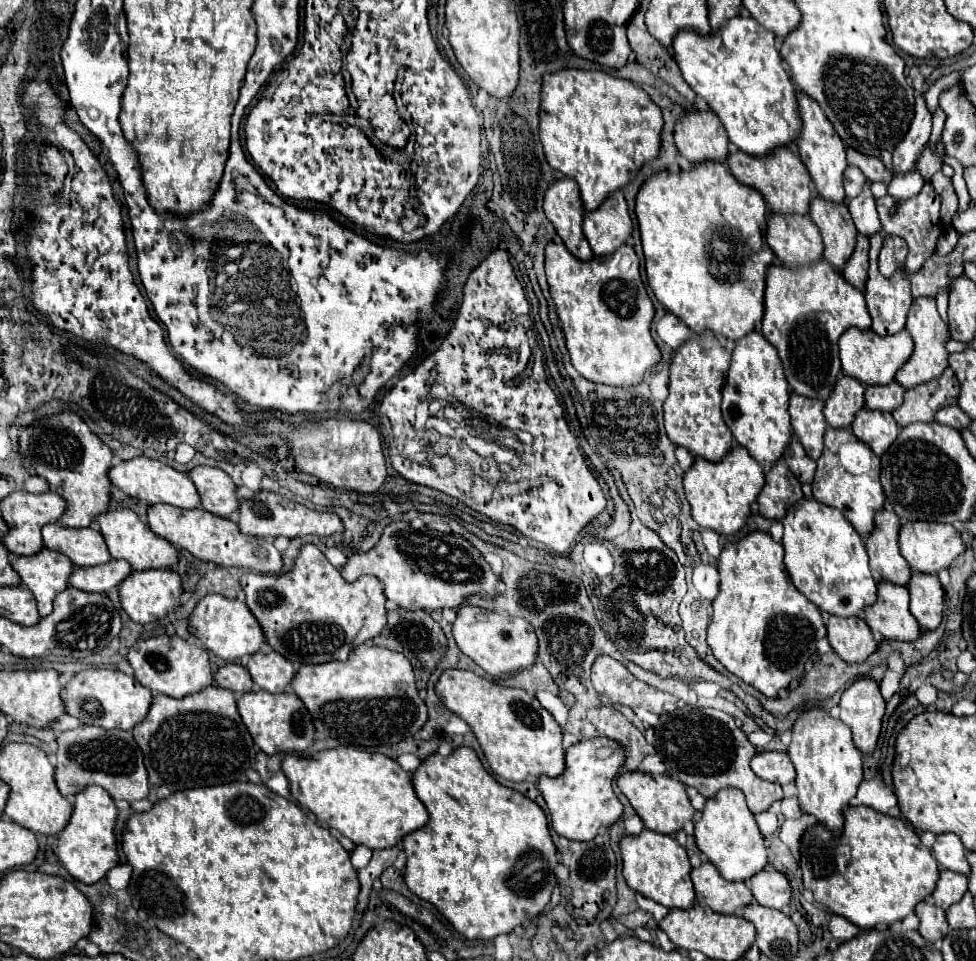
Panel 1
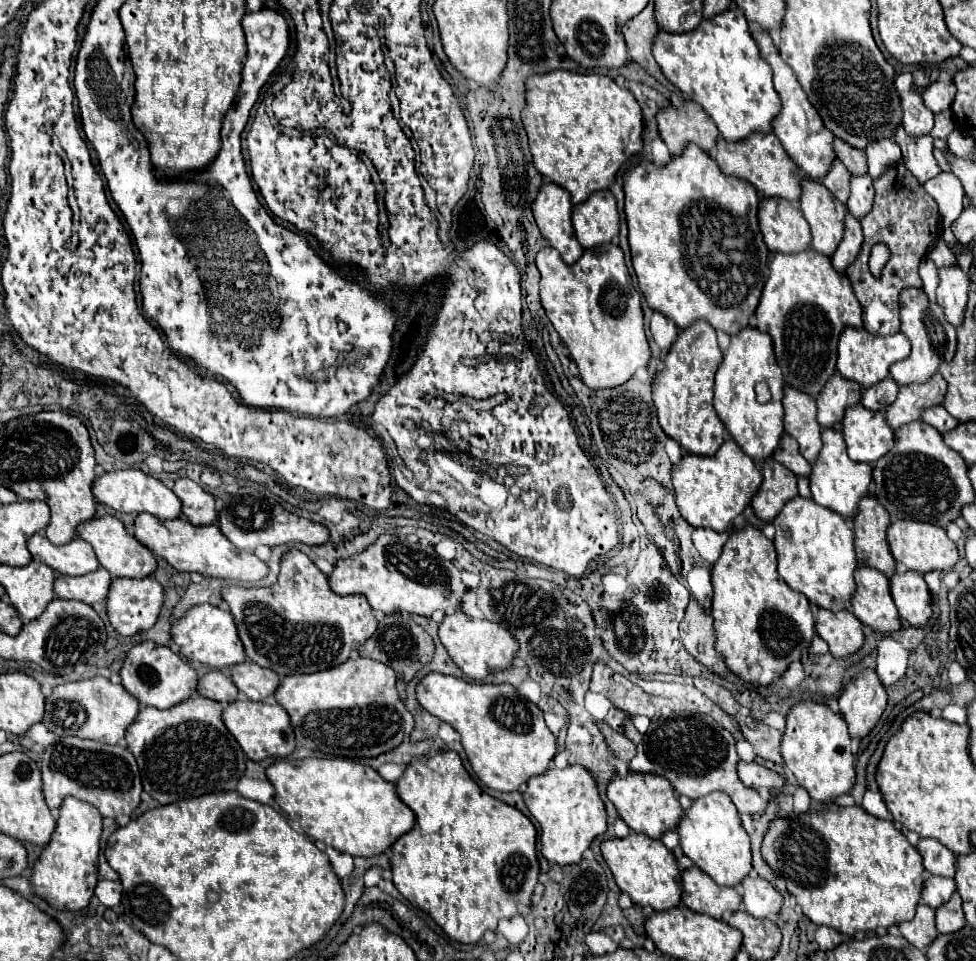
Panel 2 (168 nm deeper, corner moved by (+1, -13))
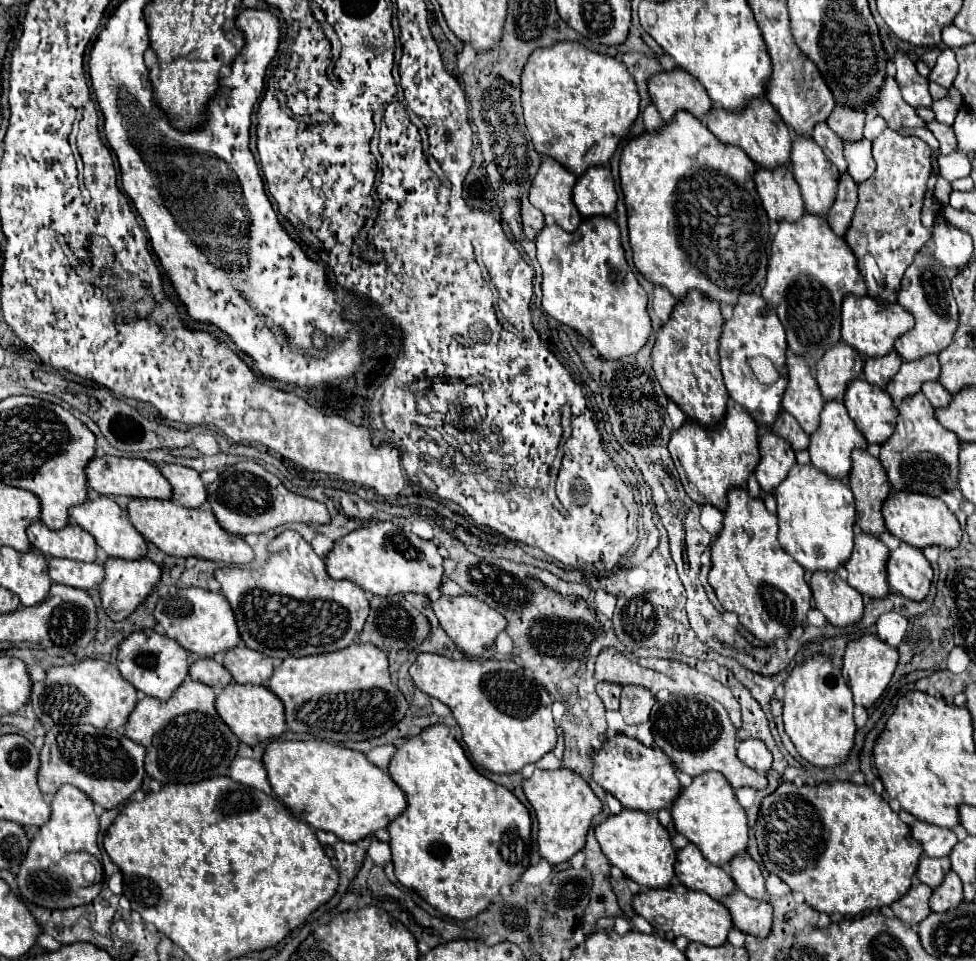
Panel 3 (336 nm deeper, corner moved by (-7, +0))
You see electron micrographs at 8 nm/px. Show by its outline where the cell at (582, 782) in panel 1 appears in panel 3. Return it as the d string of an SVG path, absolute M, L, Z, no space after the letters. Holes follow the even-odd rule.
M567 768L535 770L533 776L523 782L523 792L531 802L539 822L537 846L541 856L549 860L549 864L561 864L573 858L585 846L587 830L591 828L593 818L601 814L603 802L579 774Z

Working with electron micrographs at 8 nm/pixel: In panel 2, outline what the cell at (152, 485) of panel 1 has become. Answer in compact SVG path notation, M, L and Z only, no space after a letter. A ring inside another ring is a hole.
M125 469L125 471L109 471L99 475L93 481L93 495L99 503L121 511L121 513L151 513L159 519L177 519L181 515L181 501L177 495L167 489L159 479L143 473L141 469Z

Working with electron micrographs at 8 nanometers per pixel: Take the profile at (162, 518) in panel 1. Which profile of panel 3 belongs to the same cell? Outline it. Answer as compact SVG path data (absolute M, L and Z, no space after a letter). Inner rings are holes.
M133 498L129 504L129 518L133 526L143 534L145 540L159 546L163 552L181 558L201 558L213 562L225 562L235 566L245 566L255 560L253 548L235 534L223 530L215 518L215 514L207 508L185 508L171 500L145 500Z

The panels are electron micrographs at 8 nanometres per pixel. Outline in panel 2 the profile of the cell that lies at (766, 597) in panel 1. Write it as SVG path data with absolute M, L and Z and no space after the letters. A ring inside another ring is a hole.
M745 525L743 529L735 529L729 535L729 541L723 545L721 557L711 567L711 581L713 581L711 615L715 619L717 651L725 657L725 663L733 673L741 675L745 681L751 681L751 667L759 665L761 671L753 681L761 685L769 685L775 677L781 677L787 671L787 665L791 661L803 659L815 635L815 619L813 619L811 605L805 599L805 595L795 593L779 577L777 553L771 539L767 539L759 529L751 525Z

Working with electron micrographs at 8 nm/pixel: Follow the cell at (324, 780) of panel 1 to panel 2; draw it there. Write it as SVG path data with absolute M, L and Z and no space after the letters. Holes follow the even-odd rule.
M307 757L307 759L277 759L265 769L265 775L269 783L275 787L275 801L277 805L285 811L285 815L299 823L303 833L309 835L313 841L323 841L325 845L349 853L353 857L375 857L389 849L395 839L399 839L403 833L411 831L415 823L415 815L409 807L401 803L397 797L395 785L387 783L375 769L369 765L345 761L339 757L333 759L317 759L317 757Z

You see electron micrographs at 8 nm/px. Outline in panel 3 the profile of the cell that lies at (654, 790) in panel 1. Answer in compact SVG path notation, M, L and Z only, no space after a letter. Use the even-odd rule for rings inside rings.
M615 734L607 738L603 748L595 754L595 782L611 792L625 808L641 812L659 812L671 808L681 794L681 784L675 776L675 766L659 748L647 748L641 742Z

